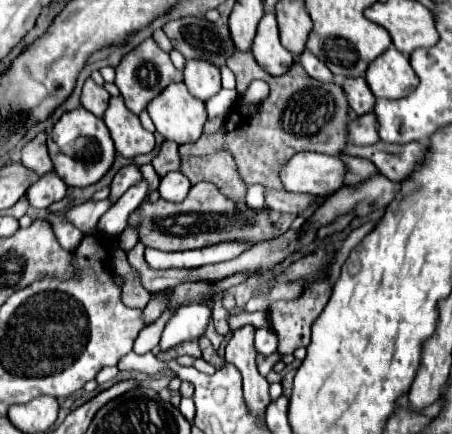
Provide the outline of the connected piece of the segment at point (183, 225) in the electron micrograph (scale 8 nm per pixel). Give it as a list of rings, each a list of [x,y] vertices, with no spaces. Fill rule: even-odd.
[[[197,183],[191,187],[189,195],[181,203],[171,201],[145,201],[137,207],[127,221],[129,229],[139,231],[139,241],[145,247],[161,251],[187,251],[215,245],[221,241],[267,241],[273,237],[275,225],[267,209],[253,211],[247,205],[237,205],[233,199],[227,199],[211,183]]]

